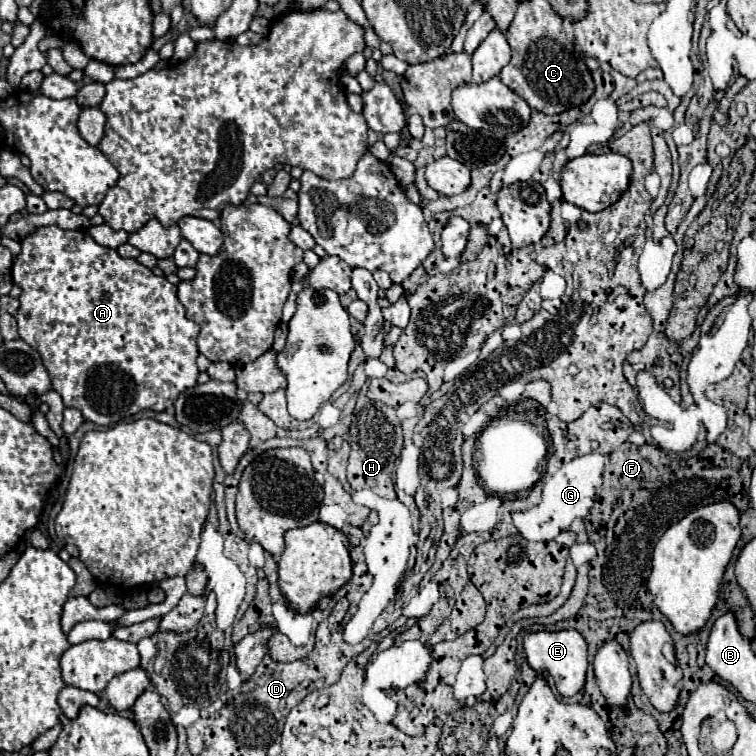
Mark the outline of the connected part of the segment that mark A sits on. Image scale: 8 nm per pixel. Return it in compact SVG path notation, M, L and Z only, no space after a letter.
M46 225L38 227L34 233L26 235L22 241L22 251L14 259L12 267L12 281L20 285L22 295L20 295L20 307L16 313L18 319L18 331L20 337L40 353L44 367L50 373L52 387L62 395L62 401L66 407L76 407L82 411L84 419L98 423L98 425L114 425L126 417L136 415L138 411L152 409L152 411L164 411L168 409L182 391L190 389L196 385L198 379L198 367L196 367L196 357L198 357L198 347L196 347L196 337L200 333L200 327L194 321L186 319L184 307L176 297L176 285L168 283L166 277L156 277L148 267L140 265L136 259L122 259L118 251L100 247L88 231L64 231L58 225Z

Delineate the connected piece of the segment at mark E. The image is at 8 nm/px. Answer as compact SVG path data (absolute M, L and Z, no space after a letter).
M576 629L562 631L534 631L524 635L524 653L528 665L536 671L546 671L556 683L556 689L562 697L570 697L584 687L588 659L586 659L586 641Z

